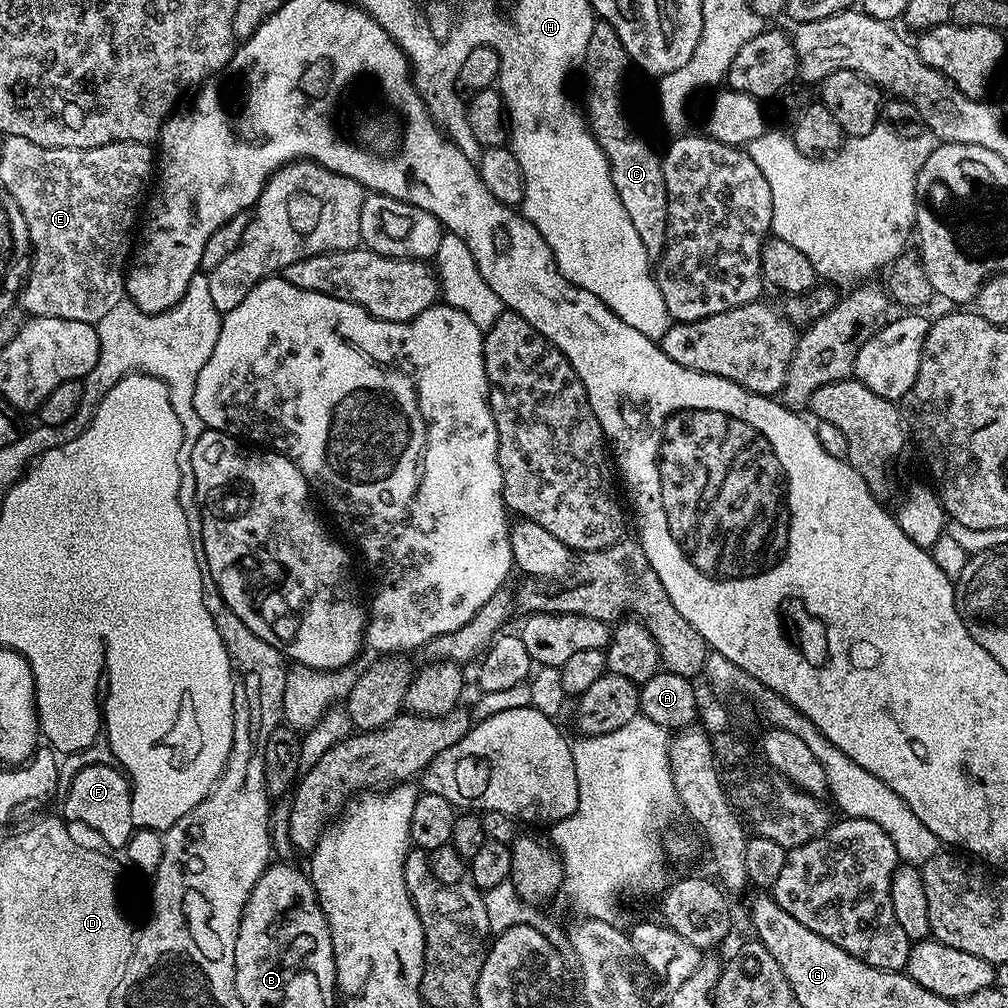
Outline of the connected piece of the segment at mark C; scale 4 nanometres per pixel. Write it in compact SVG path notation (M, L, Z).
M597 19L590 34L590 42L582 61L583 68L584 76L588 79L586 123L608 159L614 190L618 190L618 198L634 225L634 231L638 233L638 239L642 241L649 261L659 261L664 255L668 237L668 195L664 161L658 148L656 152L655 146L644 137L643 130L632 117L632 108L628 105L628 71L633 71L634 65L626 46L622 46L622 38L618 38L614 26L610 26L605 20Z

